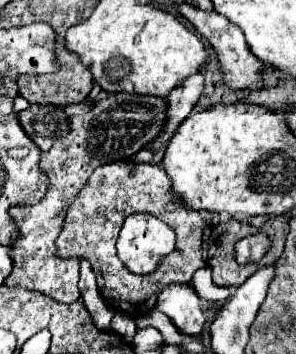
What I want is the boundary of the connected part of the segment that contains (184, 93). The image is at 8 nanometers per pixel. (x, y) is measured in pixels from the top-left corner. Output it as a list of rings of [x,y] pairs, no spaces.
[[[195,73],[187,77],[179,87],[175,87],[169,93],[167,97],[169,99],[169,127],[165,127],[165,135],[161,135],[161,139],[157,139],[157,143],[153,143],[153,147],[149,149],[155,149],[155,151],[163,149],[163,145],[171,139],[175,129],[181,125],[181,121],[191,113],[201,93],[203,93],[203,73]]]

